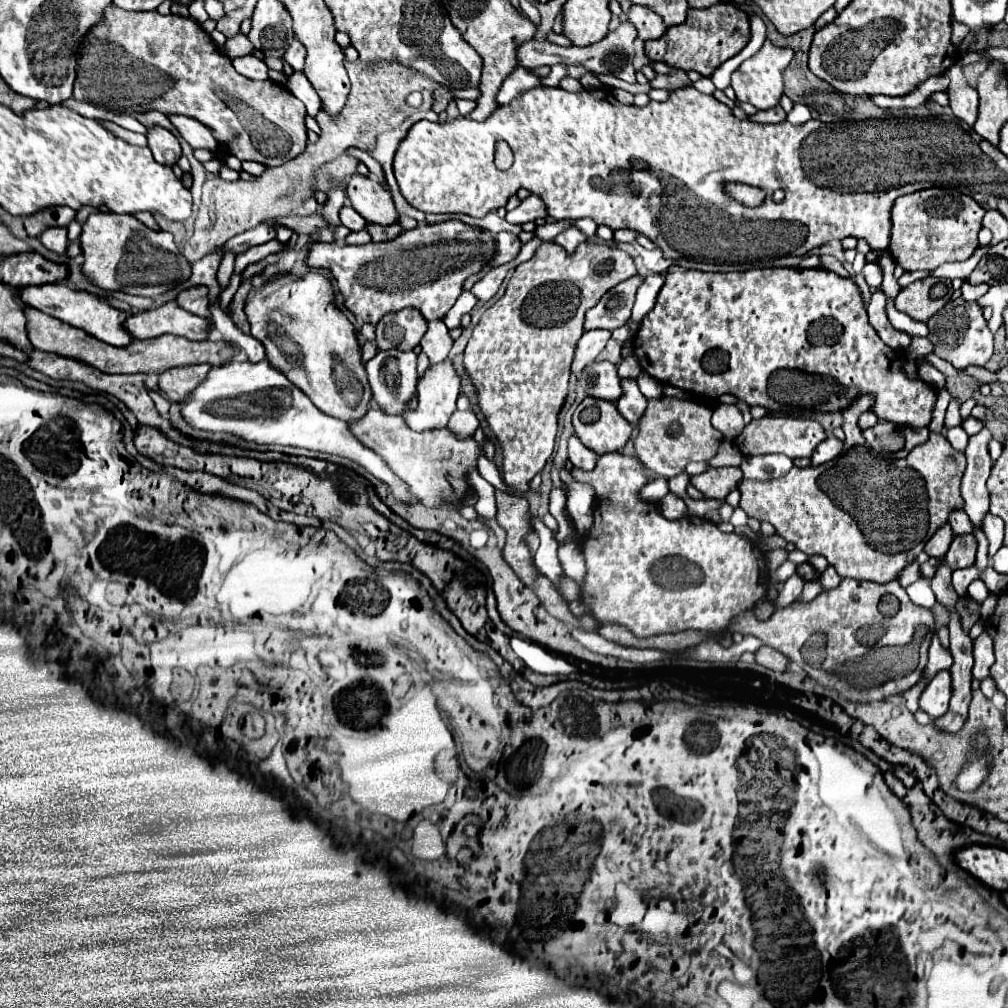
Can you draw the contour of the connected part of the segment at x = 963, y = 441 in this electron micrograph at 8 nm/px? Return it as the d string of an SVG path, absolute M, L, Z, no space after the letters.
M961 426L953 427L947 431L947 439L955 450L964 452L969 436Z

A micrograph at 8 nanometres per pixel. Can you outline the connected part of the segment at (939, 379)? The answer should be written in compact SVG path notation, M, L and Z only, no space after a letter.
M918 359L916 361L918 367L919 377L926 383L937 387L939 389L945 388L945 376L940 373L935 367L930 365L928 362L924 360Z

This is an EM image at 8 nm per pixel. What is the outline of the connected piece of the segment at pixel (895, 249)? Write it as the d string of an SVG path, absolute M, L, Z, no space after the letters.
M924 188L902 196L892 208L890 254L906 272L934 270L944 262L968 260L978 246L978 230L982 228L984 208L970 196L954 188Z

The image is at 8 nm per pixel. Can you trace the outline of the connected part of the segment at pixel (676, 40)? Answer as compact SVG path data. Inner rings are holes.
M716 4L708 8L690 8L690 16L684 24L672 26L658 40L646 42L646 56L652 62L666 62L672 68L696 70L702 76L712 76L712 72L724 64L728 58L736 56L750 40L750 18L732 4Z

